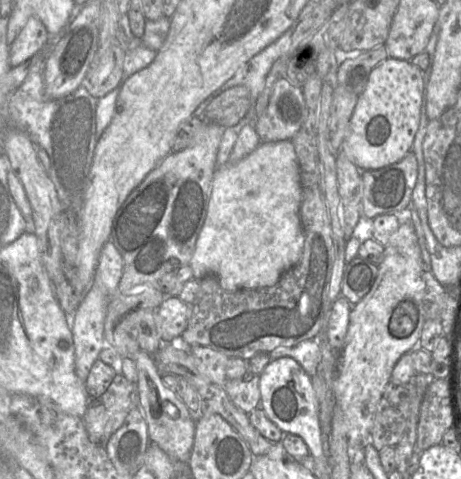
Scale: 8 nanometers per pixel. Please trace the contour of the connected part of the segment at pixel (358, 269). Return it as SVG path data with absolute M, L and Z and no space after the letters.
M360 257L345 264L341 282L341 296L352 305L357 304L372 288L378 265Z

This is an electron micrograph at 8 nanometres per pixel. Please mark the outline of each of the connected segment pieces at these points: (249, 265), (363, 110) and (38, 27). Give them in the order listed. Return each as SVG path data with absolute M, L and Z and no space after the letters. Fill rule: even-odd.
M290 140L266 143L261 142L253 152L240 160L238 163L227 163L223 166L218 166L212 180L212 189L206 218L198 235L193 255L188 264L192 269L193 277L195 279L202 279L207 275L213 275L217 279L220 287L226 291L260 288L274 285L289 268L299 261L303 253L304 232L300 220L301 199L302 189L300 182L300 168L294 146Z
M388 57L371 71L340 149L361 171L386 167L411 151L420 123L423 84L423 70L410 60Z
M30 17L9 48L10 66L32 59L47 43L48 32L36 17Z

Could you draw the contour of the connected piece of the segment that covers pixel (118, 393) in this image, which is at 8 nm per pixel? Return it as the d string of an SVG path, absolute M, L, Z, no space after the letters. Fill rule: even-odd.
M117 374L100 397L89 401L82 417L89 440L105 446L111 435L123 425L128 413L137 405L136 383Z

